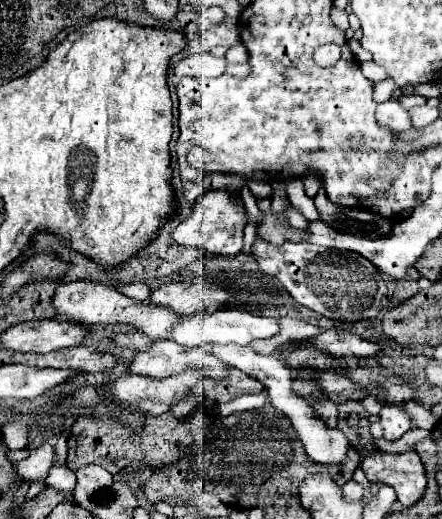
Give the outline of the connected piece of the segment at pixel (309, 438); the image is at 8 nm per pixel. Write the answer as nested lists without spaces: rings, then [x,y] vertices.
[[[228,343],[228,345],[208,345],[206,349],[208,353],[214,353],[214,357],[218,357],[220,361],[236,367],[236,369],[242,369],[244,373],[248,373],[250,377],[254,379],[260,379],[262,385],[268,387],[268,399],[270,403],[280,409],[280,413],[292,423],[292,427],[296,429],[298,437],[300,437],[300,443],[306,451],[306,455],[316,461],[316,463],[342,463],[348,449],[350,449],[350,441],[344,437],[342,431],[338,429],[328,429],[326,425],[322,425],[318,419],[316,419],[316,413],[314,409],[308,405],[306,399],[302,399],[300,395],[292,393],[292,369],[286,367],[284,359],[280,357],[278,351],[274,351],[272,355],[264,357],[264,355],[256,355],[252,351],[252,347],[240,347],[240,345],[234,345],[234,343]]]

